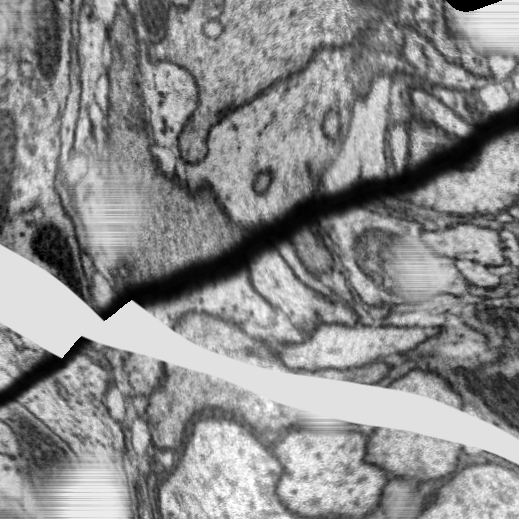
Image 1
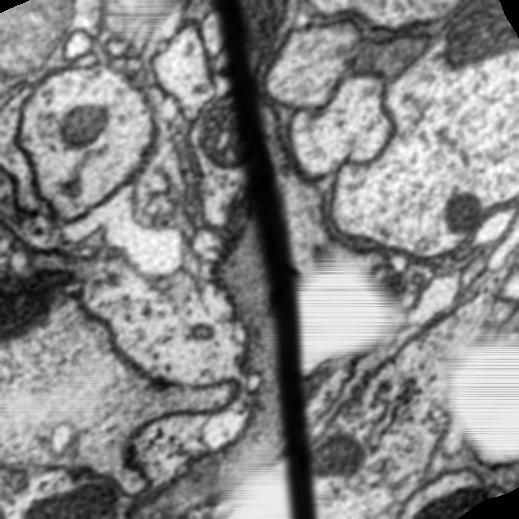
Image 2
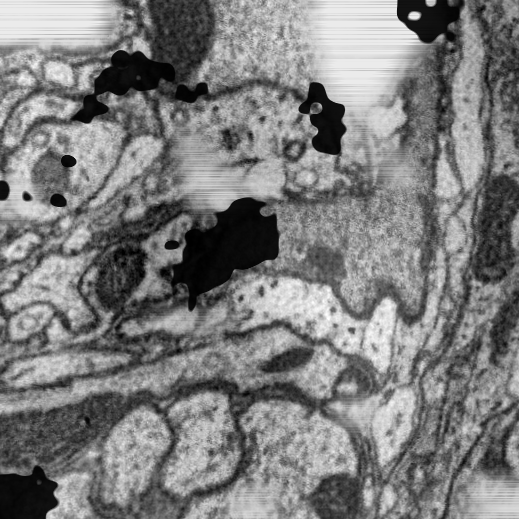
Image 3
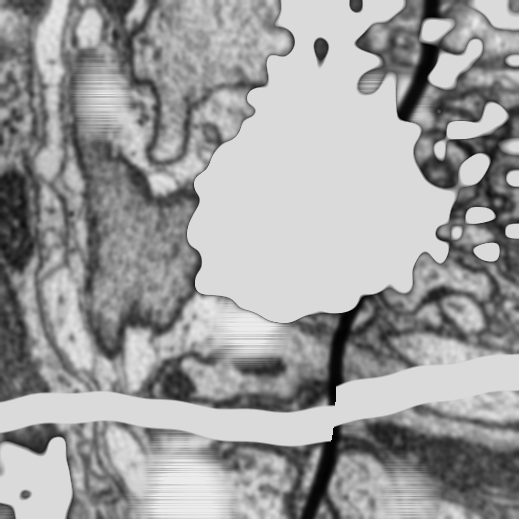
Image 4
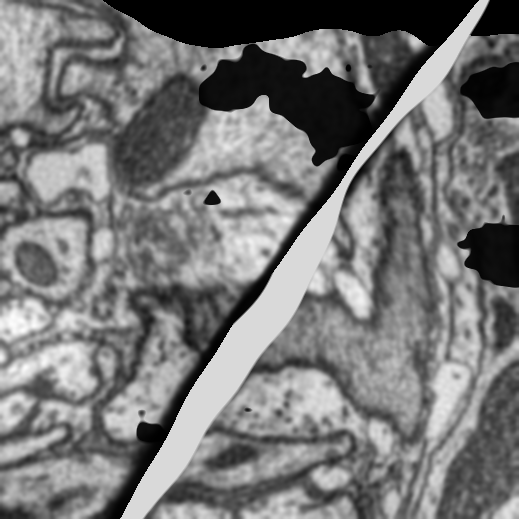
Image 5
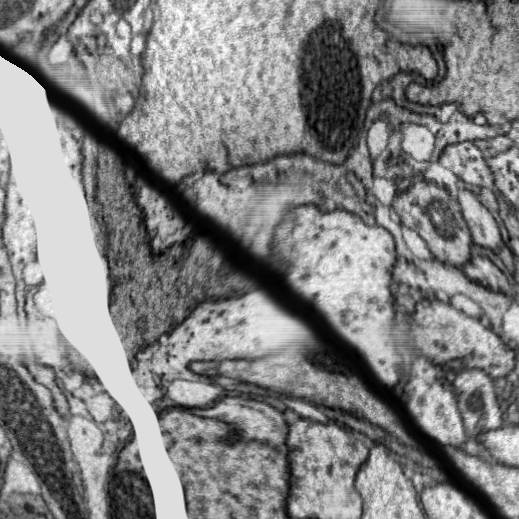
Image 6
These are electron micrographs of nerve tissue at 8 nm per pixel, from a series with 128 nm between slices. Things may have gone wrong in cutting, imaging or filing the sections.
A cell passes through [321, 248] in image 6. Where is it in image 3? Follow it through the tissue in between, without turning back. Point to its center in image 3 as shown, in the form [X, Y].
[185, 317]

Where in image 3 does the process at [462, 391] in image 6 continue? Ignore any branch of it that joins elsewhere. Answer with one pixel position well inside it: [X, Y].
[33, 319]

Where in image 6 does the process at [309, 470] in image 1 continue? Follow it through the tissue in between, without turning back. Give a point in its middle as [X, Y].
[327, 462]

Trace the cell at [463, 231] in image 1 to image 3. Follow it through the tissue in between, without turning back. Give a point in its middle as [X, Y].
[55, 280]

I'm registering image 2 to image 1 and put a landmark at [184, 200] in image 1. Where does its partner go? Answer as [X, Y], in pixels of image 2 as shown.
[244, 388]

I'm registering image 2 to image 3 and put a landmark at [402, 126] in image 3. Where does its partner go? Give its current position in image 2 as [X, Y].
[238, 445]

